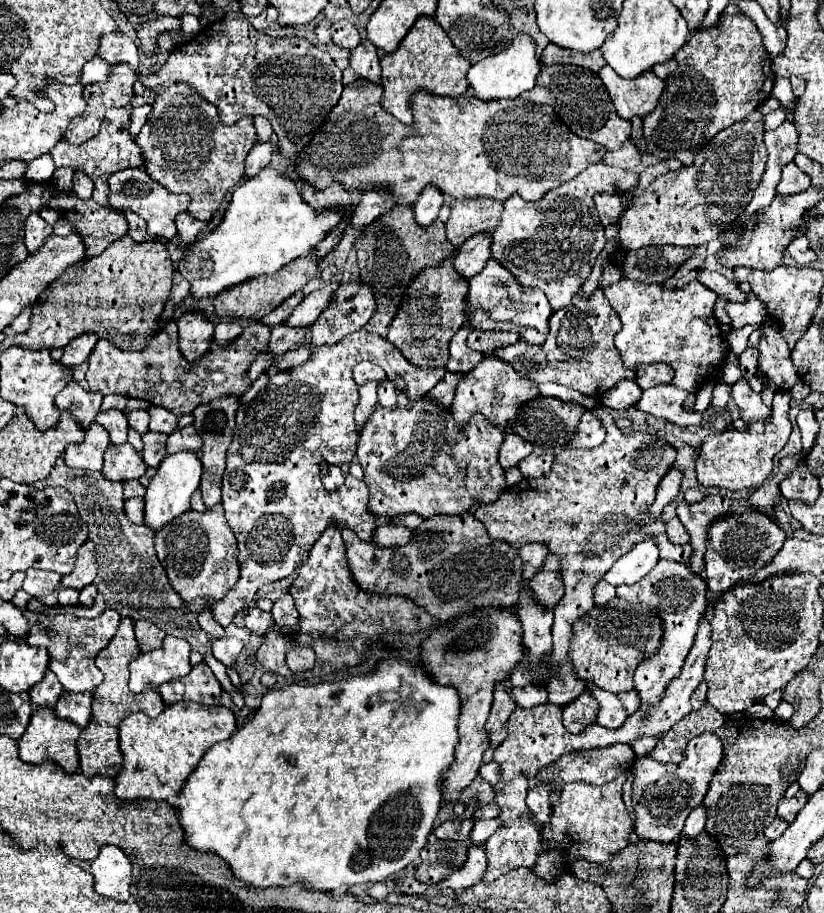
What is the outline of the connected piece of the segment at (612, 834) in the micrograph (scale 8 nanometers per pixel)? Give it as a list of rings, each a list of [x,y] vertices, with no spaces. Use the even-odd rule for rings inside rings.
[[[620,776],[604,786],[590,786],[586,782],[570,782],[562,786],[560,802],[554,806],[550,824],[542,828],[542,842],[544,842],[544,856],[538,858],[536,866],[532,868],[534,874],[554,880],[558,868],[570,866],[574,860],[590,860],[594,864],[608,862],[618,850],[628,846],[630,832],[632,832],[632,818],[624,804],[622,786],[626,776]]]

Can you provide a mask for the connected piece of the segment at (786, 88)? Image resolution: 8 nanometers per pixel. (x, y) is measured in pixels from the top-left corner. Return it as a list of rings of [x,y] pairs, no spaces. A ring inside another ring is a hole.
[[[778,78],[778,80],[774,82],[772,96],[786,108],[788,114],[796,114],[796,102],[798,102],[798,98],[792,94],[790,80],[788,80],[788,78]]]

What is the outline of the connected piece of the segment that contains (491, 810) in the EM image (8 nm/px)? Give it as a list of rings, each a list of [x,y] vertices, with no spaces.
[[[492,801],[490,804],[477,809],[473,815],[473,818],[494,818],[497,817],[499,813],[500,808],[498,808],[497,804]]]

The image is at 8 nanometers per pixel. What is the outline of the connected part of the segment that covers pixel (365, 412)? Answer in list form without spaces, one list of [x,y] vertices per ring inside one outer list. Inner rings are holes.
[[[368,382],[368,384],[360,386],[358,392],[360,392],[360,402],[358,402],[358,406],[356,406],[356,426],[358,426],[358,430],[360,430],[362,424],[368,420],[370,412],[374,410],[376,402],[378,402],[376,382]]]

